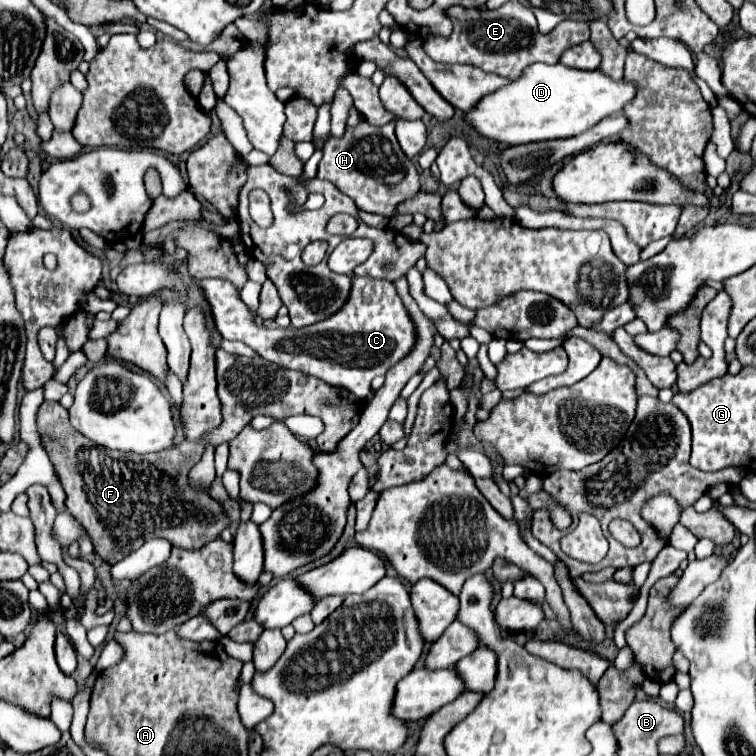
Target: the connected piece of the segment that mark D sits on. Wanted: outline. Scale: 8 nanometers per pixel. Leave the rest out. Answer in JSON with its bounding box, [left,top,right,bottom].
[467,64,637,144]

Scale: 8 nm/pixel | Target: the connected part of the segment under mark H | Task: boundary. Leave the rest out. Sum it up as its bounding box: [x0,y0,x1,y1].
[319,122,419,216]

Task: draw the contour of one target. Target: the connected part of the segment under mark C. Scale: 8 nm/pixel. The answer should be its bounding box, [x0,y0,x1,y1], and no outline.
[201,276,417,402]

